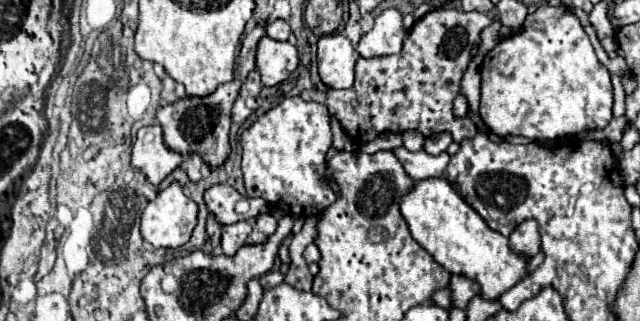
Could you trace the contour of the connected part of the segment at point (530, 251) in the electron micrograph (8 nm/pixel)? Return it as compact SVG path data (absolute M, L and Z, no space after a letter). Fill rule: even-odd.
M525 220L523 224L519 224L511 236L509 236L509 244L513 248L515 254L521 254L525 258L533 258L539 252L539 230L537 230L537 222L535 220Z

